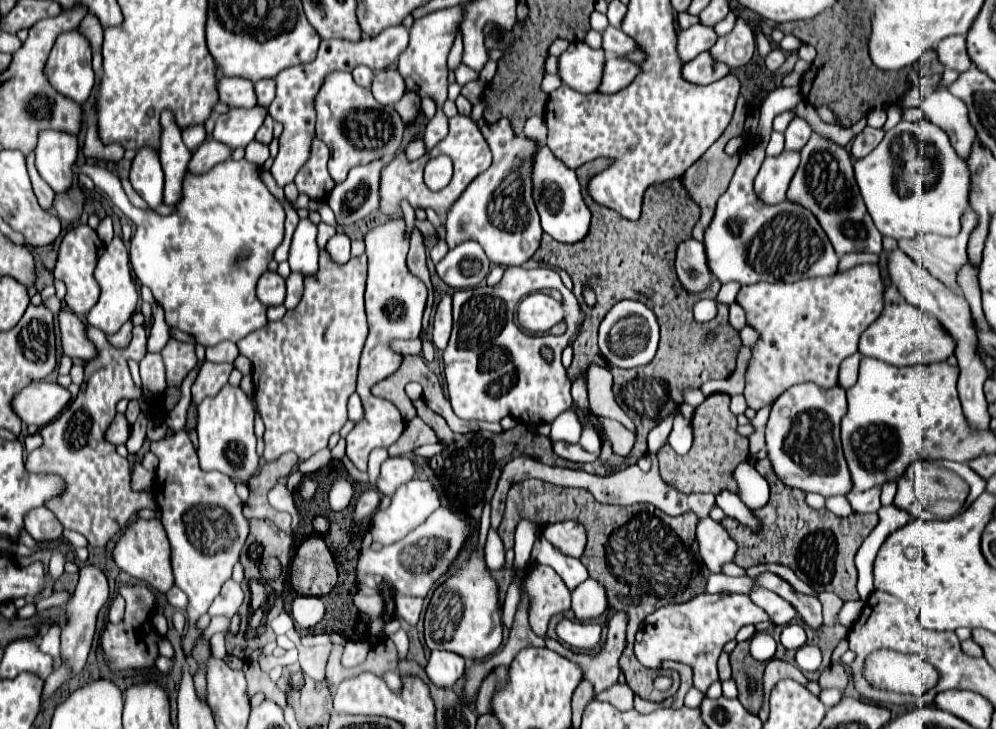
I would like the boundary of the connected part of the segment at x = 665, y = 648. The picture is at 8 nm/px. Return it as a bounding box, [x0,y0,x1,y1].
[634,593,770,693]

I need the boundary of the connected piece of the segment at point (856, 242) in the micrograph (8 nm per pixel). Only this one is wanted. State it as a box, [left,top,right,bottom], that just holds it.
[788,133,882,255]

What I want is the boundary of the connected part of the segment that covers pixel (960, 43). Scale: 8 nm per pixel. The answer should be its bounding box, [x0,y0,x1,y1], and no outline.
[936,35,972,73]

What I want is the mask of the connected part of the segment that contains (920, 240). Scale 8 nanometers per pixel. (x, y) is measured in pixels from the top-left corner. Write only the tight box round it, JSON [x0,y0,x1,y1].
[898,211,978,291]

